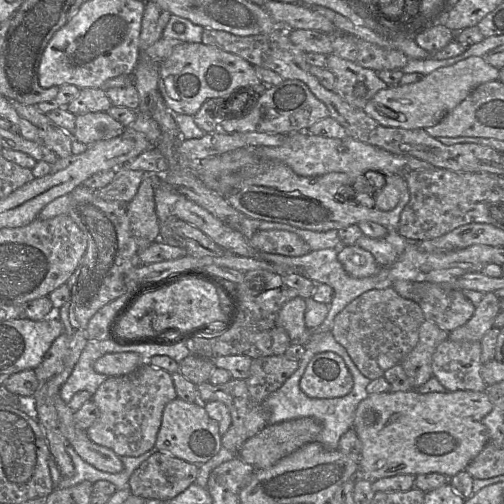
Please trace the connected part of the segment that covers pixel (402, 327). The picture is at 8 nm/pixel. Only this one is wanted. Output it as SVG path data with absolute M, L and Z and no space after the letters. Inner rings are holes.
M390 287L367 291L351 301L336 315L331 333L335 340L345 348L359 371L369 380L374 380L384 374L384 370L377 363L377 357L380 354L386 354L392 356L398 364L417 345L419 329L425 320L424 314L416 302L401 297Z

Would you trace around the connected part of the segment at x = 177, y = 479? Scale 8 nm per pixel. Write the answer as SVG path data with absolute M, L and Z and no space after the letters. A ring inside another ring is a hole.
M156 451L132 472L128 489L144 499L174 498L195 482L198 469L196 464Z

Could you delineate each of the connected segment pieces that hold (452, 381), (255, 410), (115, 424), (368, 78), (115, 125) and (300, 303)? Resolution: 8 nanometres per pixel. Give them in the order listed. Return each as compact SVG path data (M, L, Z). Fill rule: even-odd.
M452 341L440 343L432 356L433 376L447 391L469 390L484 392L487 385L481 377L481 341Z
M231 378L220 385L204 382L197 385L197 393L198 401L219 401L229 409L231 425L221 436L221 445L234 453L238 453L246 440L268 425L266 409L251 398L243 379Z
M148 362L128 374L110 376L92 395L97 406L97 417L86 430L87 436L118 456L140 456L155 446L163 409L176 397L171 373L153 367Z
M335 54L327 56L327 68L336 78L333 92L359 109L364 109L379 90L388 86L379 78L376 71L363 68L356 62Z
M90 112L76 116L73 138L91 145L97 141L116 138L127 129L108 112Z
M297 296L286 302L278 313L278 325L287 332L291 344L302 344L309 340L309 330L305 325L305 299Z

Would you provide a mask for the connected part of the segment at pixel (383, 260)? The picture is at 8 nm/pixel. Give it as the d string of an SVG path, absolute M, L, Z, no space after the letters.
M388 230L383 238L370 238L362 235L355 243L356 246L366 248L375 258L380 267L394 263L403 253L408 241L397 230Z

